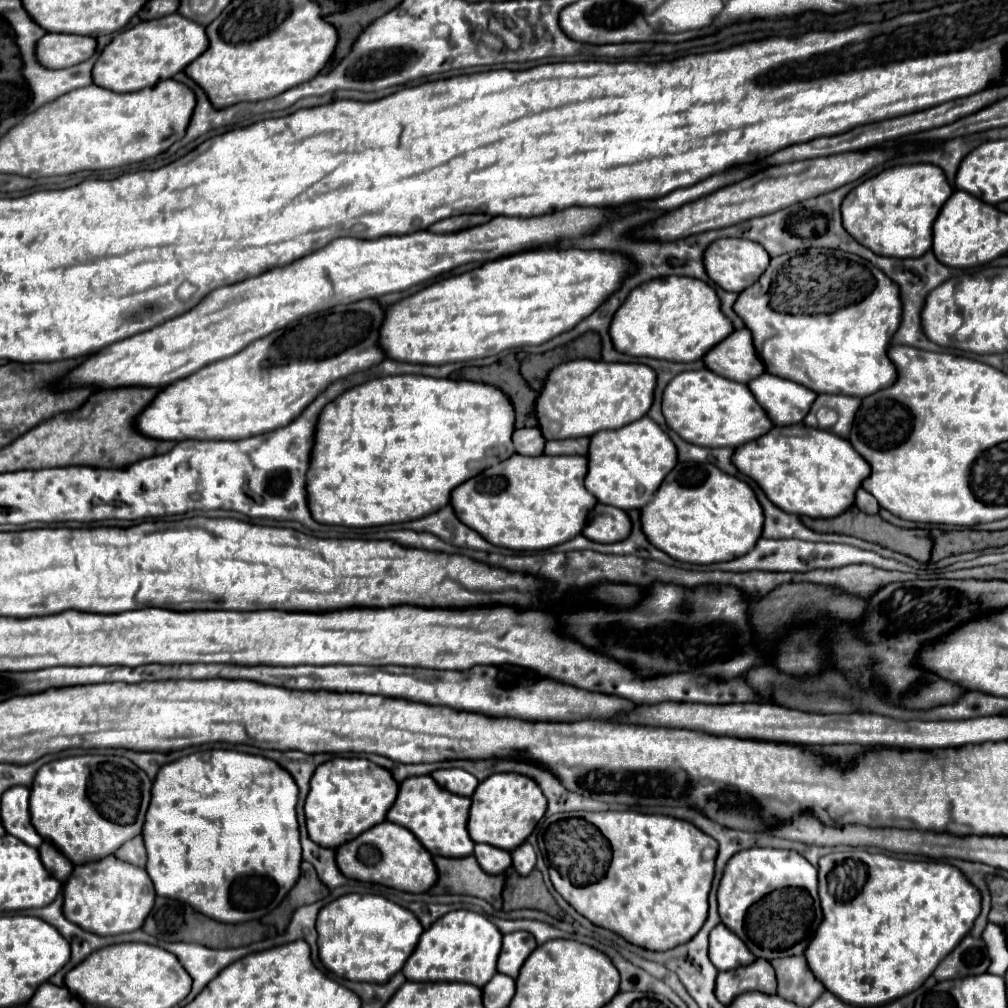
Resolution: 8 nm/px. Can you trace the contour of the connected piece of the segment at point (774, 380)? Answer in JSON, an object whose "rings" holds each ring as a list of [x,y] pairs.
{"rings":[[[768,372],[754,378],[752,384],[748,382],[748,388],[754,392],[758,404],[764,406],[764,410],[768,412],[770,420],[776,422],[776,426],[800,424],[818,396],[802,384],[784,380],[780,376],[772,376]]]}

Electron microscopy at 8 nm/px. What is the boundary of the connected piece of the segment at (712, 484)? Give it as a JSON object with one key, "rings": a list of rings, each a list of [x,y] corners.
{"rings":[[[680,462],[664,478],[654,498],[642,508],[642,530],[646,538],[674,560],[688,564],[716,564],[744,556],[744,552],[748,552],[748,548],[760,538],[760,524],[764,524],[764,512],[760,512],[760,502],[756,500],[754,490],[744,480],[722,472],[714,464]]]}

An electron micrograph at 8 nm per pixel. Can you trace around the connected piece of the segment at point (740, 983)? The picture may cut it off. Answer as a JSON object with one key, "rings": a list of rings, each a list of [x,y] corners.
{"rings":[[[758,958],[748,966],[718,972],[714,992],[724,1006],[728,1006],[738,994],[752,992],[752,990],[764,992],[764,994],[776,994],[774,968],[770,966],[768,960]]]}

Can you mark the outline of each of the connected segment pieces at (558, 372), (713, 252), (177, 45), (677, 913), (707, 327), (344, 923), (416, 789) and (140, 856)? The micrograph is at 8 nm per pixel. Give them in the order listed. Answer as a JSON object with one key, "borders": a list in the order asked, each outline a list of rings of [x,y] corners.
{"borders":[[[[570,360],[556,366],[536,402],[536,414],[546,440],[594,436],[600,430],[616,430],[648,414],[654,402],[656,372],[646,364]]],[[[720,238],[712,242],[704,252],[704,266],[710,280],[714,280],[720,288],[736,294],[742,292],[744,288],[750,288],[768,268],[768,262],[770,262],[768,252],[760,244],[744,238]]],[[[180,14],[146,20],[130,30],[118,34],[100,54],[92,76],[94,84],[112,92],[136,92],[172,78],[188,64],[192,64],[202,52],[208,50],[206,28]]],[[[608,810],[608,812],[570,812],[566,818],[548,826],[548,830],[544,834],[544,842],[546,842],[546,852],[548,852],[548,872],[550,872],[550,880],[556,888],[556,892],[576,912],[586,916],[592,924],[608,928],[608,930],[624,936],[628,942],[632,942],[636,946],[642,946],[642,948],[648,948],[648,950],[674,948],[682,942],[688,942],[702,928],[702,924],[708,916],[708,892],[710,892],[710,886],[712,886],[718,842],[712,840],[708,834],[700,832],[700,828],[696,828],[692,822],[672,818],[672,816],[662,816],[662,814],[642,814],[642,812],[634,812],[634,810],[624,810],[624,812],[614,812],[614,810]]],[[[668,276],[638,286],[618,308],[610,324],[610,336],[618,352],[670,362],[700,360],[732,332],[734,326],[720,310],[716,290],[702,280],[688,276]]],[[[346,894],[320,910],[316,920],[320,960],[338,978],[354,982],[386,982],[402,970],[424,932],[418,918],[376,894]]],[[[410,776],[400,784],[398,798],[386,814],[386,820],[408,828],[432,856],[462,858],[474,850],[474,842],[466,830],[468,808],[470,798],[450,794],[448,790],[440,788],[432,776]]],[[[136,836],[136,838],[128,840],[126,844],[122,844],[114,852],[114,856],[124,860],[124,862],[128,862],[128,864],[144,868],[144,864],[146,864],[146,850],[144,850],[144,844],[142,844],[142,836]]]]}

